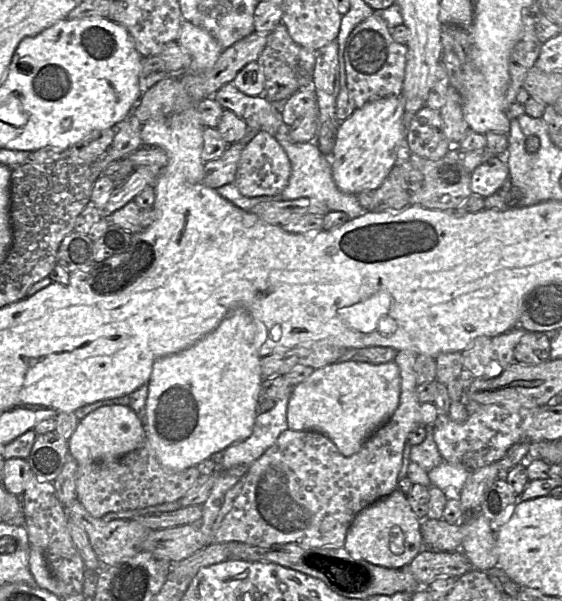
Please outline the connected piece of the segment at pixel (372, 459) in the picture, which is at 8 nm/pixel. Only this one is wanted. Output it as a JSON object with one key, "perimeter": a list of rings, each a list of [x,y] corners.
{"perimeter":[[[410,350],[398,351],[394,359],[394,362],[397,364],[399,368],[401,378],[401,392],[400,392],[399,405],[395,410],[395,412],[393,413],[392,417],[389,419],[389,421],[385,423],[383,426],[381,426],[378,430],[376,430],[374,434],[371,435],[364,442],[361,449],[357,453],[351,456],[343,456],[338,451],[335,444],[324,434],[312,430],[294,431],[287,428],[278,436],[276,442],[271,447],[269,447],[257,460],[255,460],[252,464],[250,464],[250,466],[247,469],[246,477],[240,492],[233,500],[230,510],[224,516],[223,520],[221,521],[219,527],[217,528],[212,537],[207,537],[206,535],[204,535],[199,527],[200,522],[196,521],[191,524],[150,531],[141,544],[141,550],[151,552],[156,557],[167,560],[170,563],[175,563],[184,560],[185,558],[197,552],[198,550],[212,543],[239,542],[251,546],[260,546],[260,547],[269,547],[275,544],[287,544],[287,543],[293,543],[303,548],[343,547],[346,538],[346,533],[354,517],[364,508],[373,504],[377,500],[380,500],[390,495],[393,491],[397,489],[399,481],[398,474],[402,466],[403,450],[407,442],[407,437],[412,430],[414,430],[419,425],[422,425],[420,414],[421,403],[419,402],[417,396],[418,384],[416,382],[416,372],[414,370],[414,364],[417,356],[418,354]]]}

